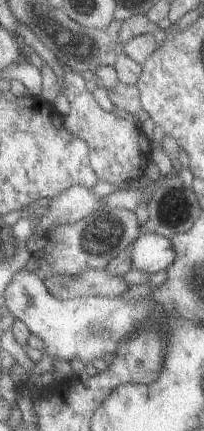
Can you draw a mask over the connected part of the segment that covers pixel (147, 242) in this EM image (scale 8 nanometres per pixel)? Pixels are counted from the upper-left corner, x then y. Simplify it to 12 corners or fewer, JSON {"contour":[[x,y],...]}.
{"contour":[[140,233],[129,249],[132,268],[150,275],[177,256],[171,239]]}

